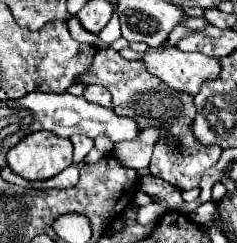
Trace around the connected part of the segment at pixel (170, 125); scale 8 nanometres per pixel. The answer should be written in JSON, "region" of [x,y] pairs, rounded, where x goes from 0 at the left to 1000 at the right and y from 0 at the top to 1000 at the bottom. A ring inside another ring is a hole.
{"region":[[[418,202],[401,218],[401,243],[376,276],[376,292],[359,309],[333,309],[316,325],[316,342],[350,342],[350,350],[435,350],[468,391],[477,391],[477,457],[511,481],[544,481],[544,490],[578,490],[578,514],[595,514],[595,531],[620,531],[620,523],[679,523],[705,539],[696,564],[679,564],[671,580],[696,580],[696,572],[747,572],[747,580],[831,580],[814,564],[814,490],[823,490],[823,432],[814,432],[814,391],[797,383],[772,383],[772,374],[730,374],[722,358],[696,358],[696,342],[679,342],[662,317],[646,317],[603,251],[536,251],[519,243],[485,202]]]}

